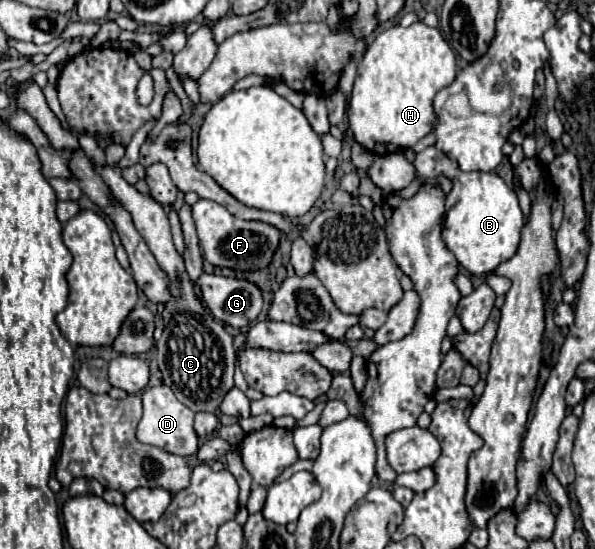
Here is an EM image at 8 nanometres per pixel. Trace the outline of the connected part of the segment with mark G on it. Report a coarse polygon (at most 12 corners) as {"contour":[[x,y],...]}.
{"contour":[[207,275],[197,281],[205,309],[247,331],[263,307],[247,281]]}

